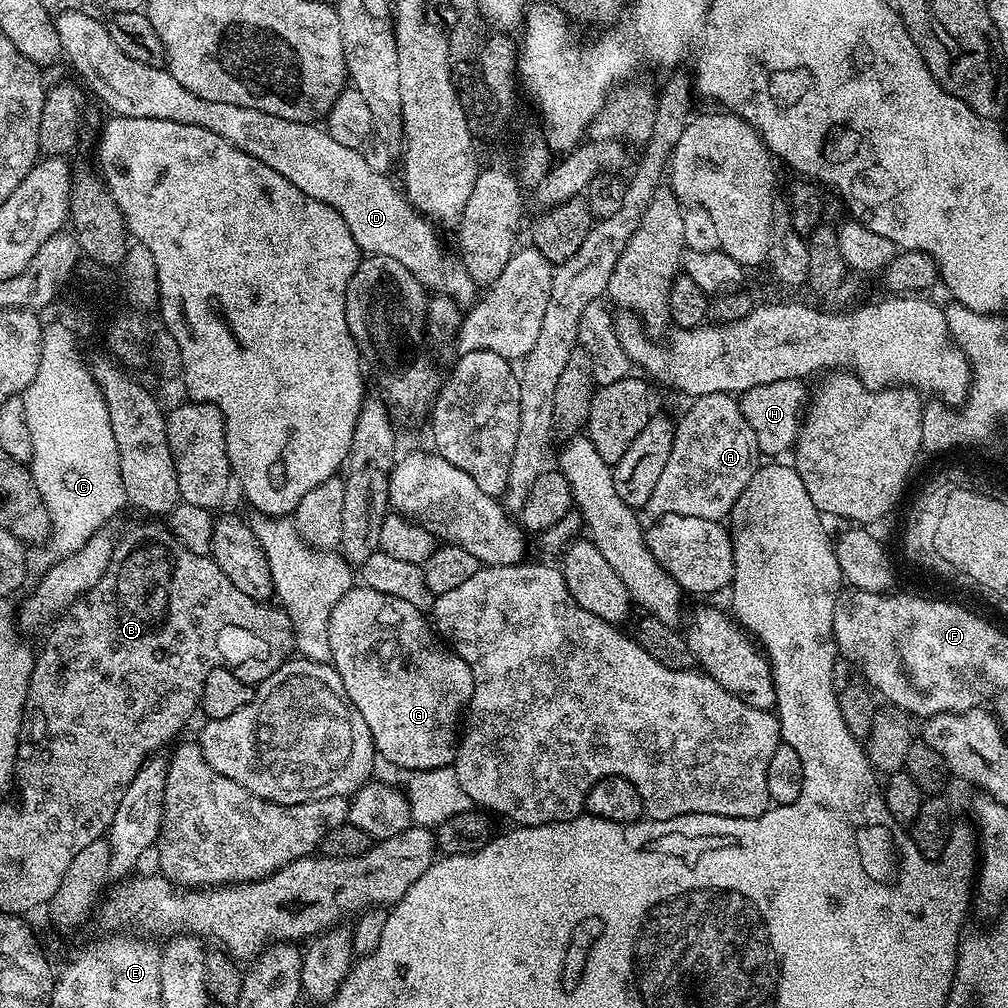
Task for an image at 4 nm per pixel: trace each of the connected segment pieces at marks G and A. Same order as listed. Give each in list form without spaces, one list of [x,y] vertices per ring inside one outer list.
[[[353,586],[330,614],[330,650],[330,663],[338,670],[350,702],[366,718],[374,746],[383,759],[409,772],[447,768],[455,761],[458,729],[472,697],[474,674],[462,657],[434,634],[423,611],[394,594]]]
[[[702,395],[695,397],[689,404],[673,427],[670,457],[648,499],[646,510],[654,518],[666,514],[683,514],[686,517],[723,521],[731,515],[734,502],[741,496],[758,467],[760,451],[757,439],[741,412],[739,401],[733,395]]]

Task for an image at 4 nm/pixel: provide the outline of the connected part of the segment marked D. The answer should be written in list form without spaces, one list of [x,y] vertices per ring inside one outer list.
[[[62,12],[55,17],[55,22],[63,59],[72,63],[73,70],[81,76],[79,79],[83,87],[91,95],[93,92],[109,108],[112,116],[162,118],[170,122],[197,124],[218,134],[218,138],[226,138],[226,142],[238,146],[238,150],[250,154],[250,158],[258,158],[258,162],[266,162],[270,170],[278,170],[278,174],[282,174],[286,182],[294,182],[294,186],[298,186],[302,194],[338,210],[338,214],[342,214],[342,222],[350,226],[350,234],[354,234],[354,242],[359,246],[361,253],[385,256],[394,258],[394,262],[402,262],[402,266],[406,266],[406,270],[410,270],[410,274],[416,279],[417,285],[424,287],[425,284],[426,287],[433,288],[431,290],[433,293],[448,296],[461,306],[471,305],[477,299],[478,285],[470,278],[463,260],[459,255],[452,253],[451,256],[440,245],[432,230],[433,225],[417,212],[398,187],[397,181],[395,184],[388,172],[374,170],[362,154],[342,146],[342,142],[337,142],[323,127],[315,123],[290,122],[286,118],[278,118],[274,114],[266,114],[262,110],[246,106],[230,106],[230,102],[206,102],[206,98],[190,94],[190,90],[186,90],[186,86],[182,86],[178,78],[168,73],[167,67],[146,66],[146,62],[134,62],[134,58],[122,54],[122,50],[114,46],[114,38],[110,38],[107,23],[103,19],[81,12]]]

